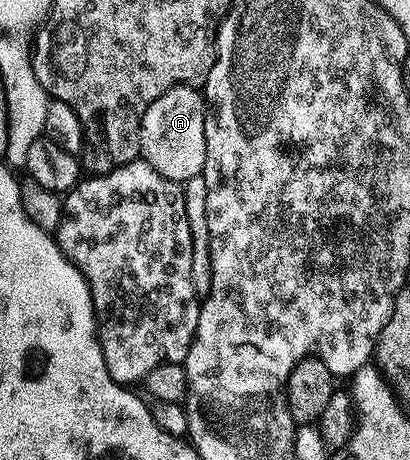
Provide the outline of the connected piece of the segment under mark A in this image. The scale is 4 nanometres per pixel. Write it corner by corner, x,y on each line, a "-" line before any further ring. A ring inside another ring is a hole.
179,85
168,89
148,105
140,121
139,156
149,167
156,169
160,177
185,185
204,169
207,114
205,94
197,86

